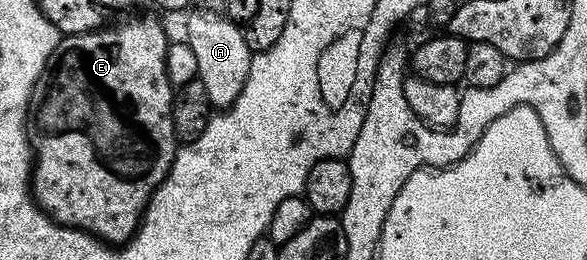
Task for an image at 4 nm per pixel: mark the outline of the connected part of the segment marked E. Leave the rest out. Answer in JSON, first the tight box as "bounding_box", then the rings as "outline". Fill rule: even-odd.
{"bounding_box":[27,18,177,244],"outline":[[[131,18],[120,26],[108,25],[101,30],[84,34],[68,34],[60,37],[57,48],[53,48],[51,61],[35,81],[31,93],[31,102],[27,105],[27,140],[33,151],[33,169],[31,172],[31,192],[35,205],[50,216],[60,226],[74,226],[86,234],[93,234],[101,242],[122,244],[130,240],[139,229],[149,200],[155,189],[163,183],[169,168],[175,159],[177,139],[173,128],[171,105],[175,99],[175,90],[167,78],[167,47],[169,37],[163,26],[155,18]]]}

